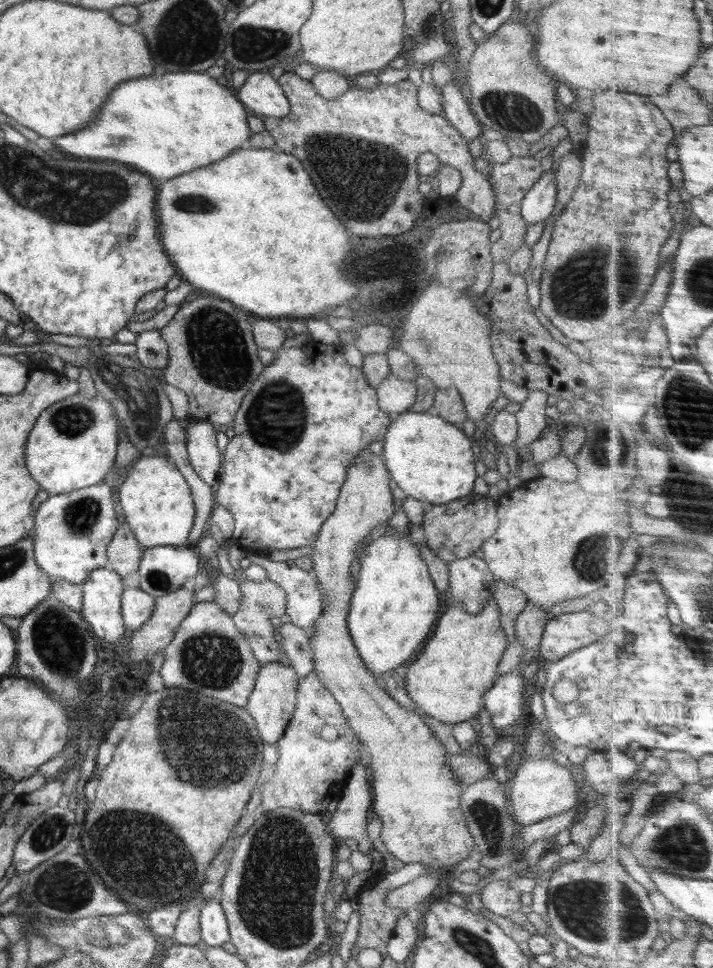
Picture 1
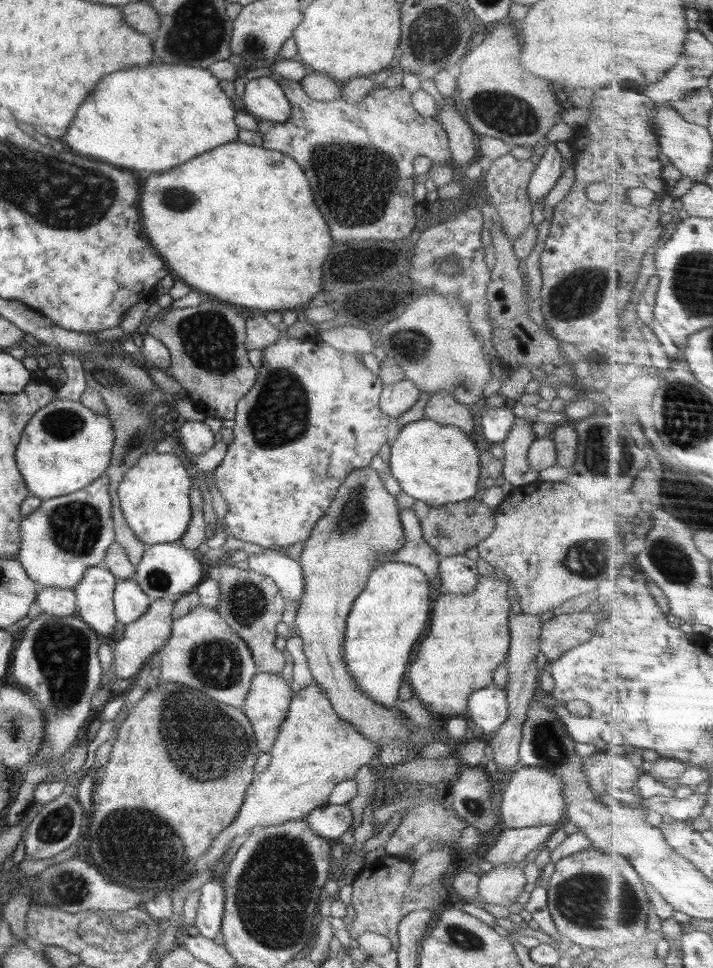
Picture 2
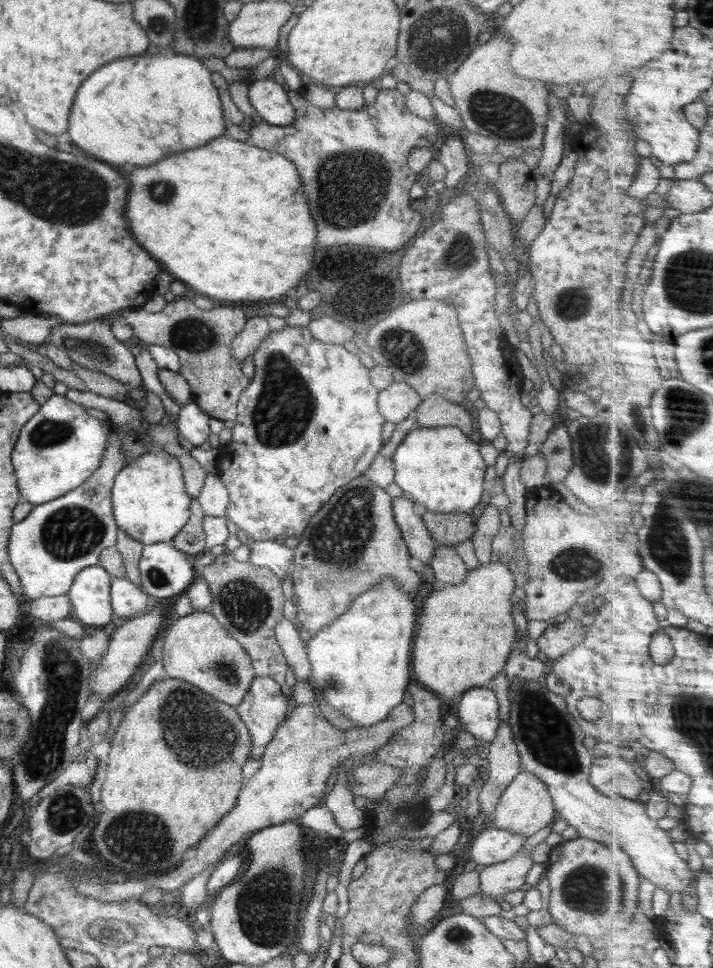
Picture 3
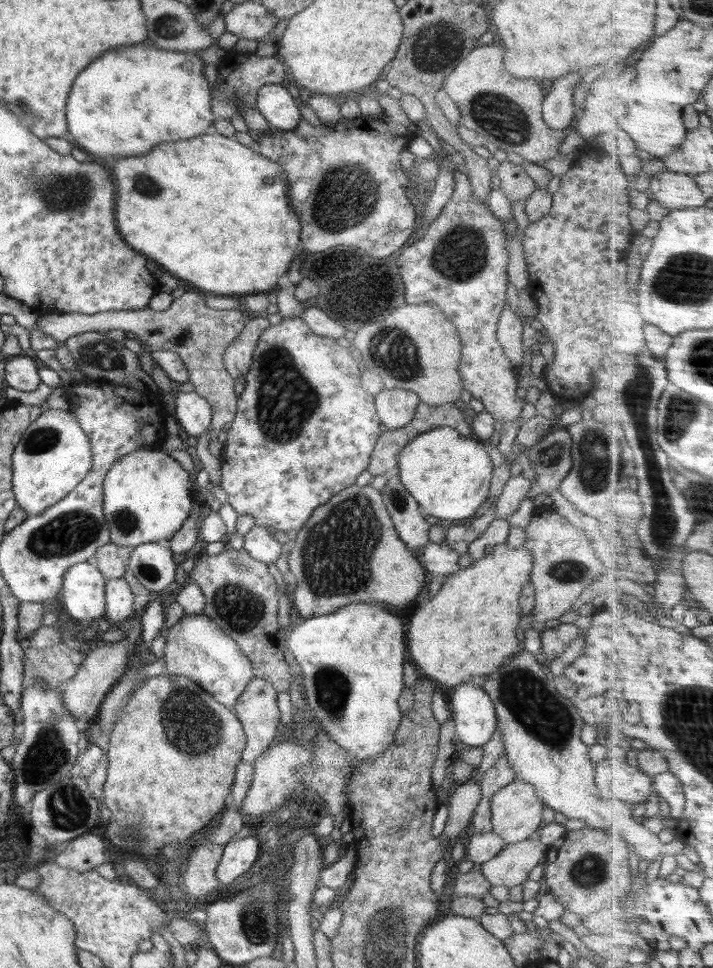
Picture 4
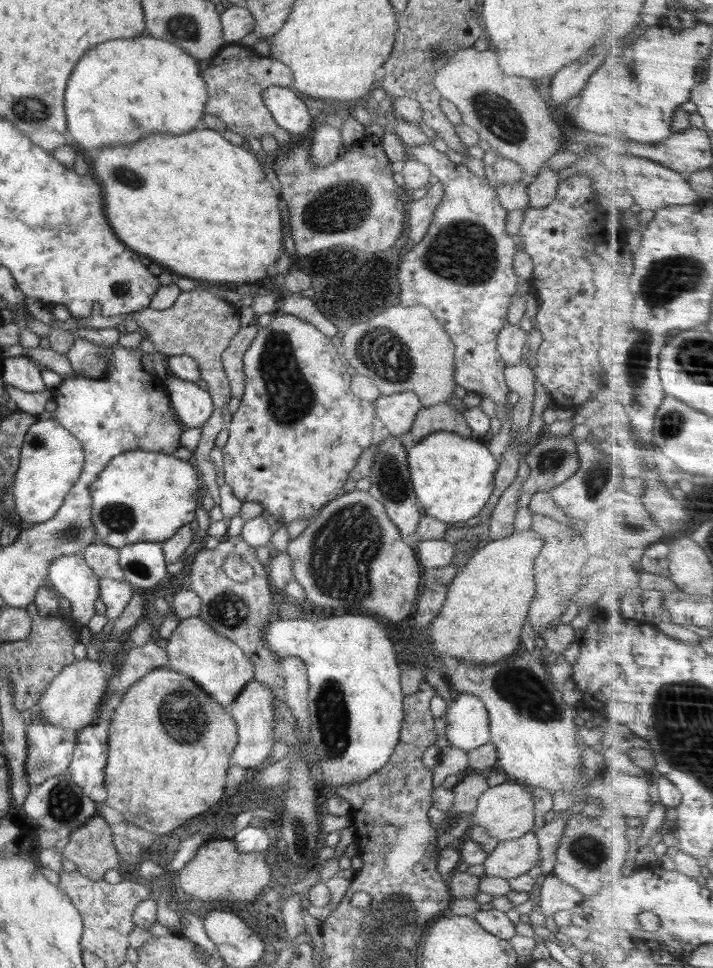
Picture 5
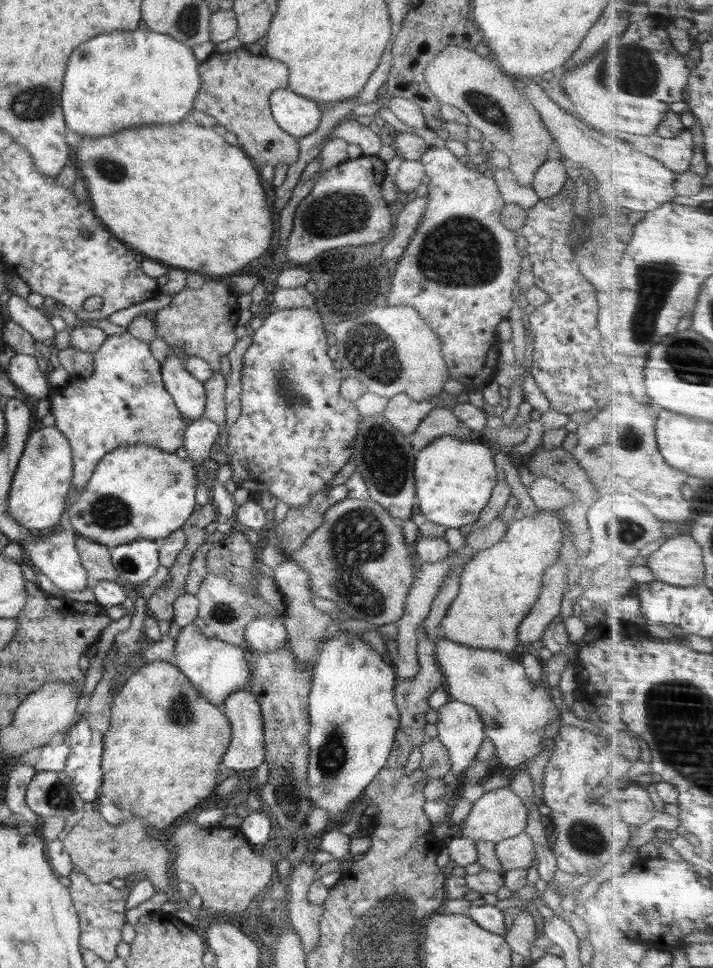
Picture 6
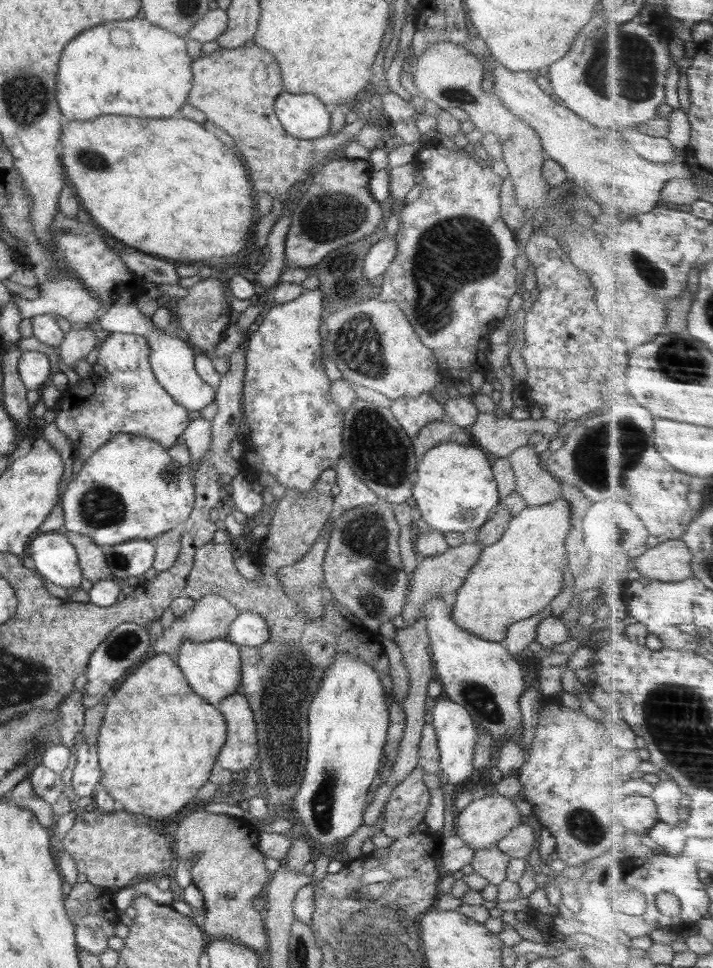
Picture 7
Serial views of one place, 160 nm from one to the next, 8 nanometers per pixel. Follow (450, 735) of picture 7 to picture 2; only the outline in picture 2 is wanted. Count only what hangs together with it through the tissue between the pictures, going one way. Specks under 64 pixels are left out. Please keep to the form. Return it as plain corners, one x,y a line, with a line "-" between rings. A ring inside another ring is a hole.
495,684
475,690
468,697
467,713
484,734
495,733
509,717
506,691

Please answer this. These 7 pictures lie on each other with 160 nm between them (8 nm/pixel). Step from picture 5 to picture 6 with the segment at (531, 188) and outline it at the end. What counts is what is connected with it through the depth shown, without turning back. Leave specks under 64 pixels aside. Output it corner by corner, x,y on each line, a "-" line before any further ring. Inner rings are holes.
548,159
538,167
530,186
540,199
549,199
565,188
567,178
564,161
562,159

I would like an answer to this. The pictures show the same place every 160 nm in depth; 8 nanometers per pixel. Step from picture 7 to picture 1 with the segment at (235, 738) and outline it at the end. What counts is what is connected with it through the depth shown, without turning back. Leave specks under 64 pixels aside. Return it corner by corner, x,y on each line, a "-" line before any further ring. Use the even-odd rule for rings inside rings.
285,661
269,662
261,665
255,687
248,698
245,709
256,721
260,738
264,743
274,744
274,742
278,742
283,737
296,708
299,679
294,669

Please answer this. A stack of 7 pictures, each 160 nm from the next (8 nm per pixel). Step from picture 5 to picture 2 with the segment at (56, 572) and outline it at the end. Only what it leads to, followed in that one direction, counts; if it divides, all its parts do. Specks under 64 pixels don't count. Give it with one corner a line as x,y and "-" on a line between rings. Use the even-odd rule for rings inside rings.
92,566
73,588
77,598
76,616
98,634
114,632
117,618
113,594
117,581
105,566

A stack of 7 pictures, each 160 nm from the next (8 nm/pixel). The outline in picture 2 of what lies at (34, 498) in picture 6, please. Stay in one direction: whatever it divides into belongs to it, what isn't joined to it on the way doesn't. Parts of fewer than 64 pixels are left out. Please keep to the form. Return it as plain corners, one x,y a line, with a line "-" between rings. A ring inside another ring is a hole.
55,398
28,420
16,448
14,456
26,488
42,501
84,489
108,469
114,432
109,418
94,413
79,400

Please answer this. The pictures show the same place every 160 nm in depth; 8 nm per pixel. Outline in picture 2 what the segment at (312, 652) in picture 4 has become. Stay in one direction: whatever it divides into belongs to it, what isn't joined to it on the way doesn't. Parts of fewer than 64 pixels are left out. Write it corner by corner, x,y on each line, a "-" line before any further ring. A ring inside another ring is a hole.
393,560
380,562
369,574
367,585
354,599
347,616
343,642
344,662
357,687
380,706
386,706
389,709
396,707
401,682
407,678
406,666
409,666
412,646
418,638
422,638
422,632
427,628
426,622
429,622
431,616
432,599
428,595
430,594
430,584
431,581
416,566

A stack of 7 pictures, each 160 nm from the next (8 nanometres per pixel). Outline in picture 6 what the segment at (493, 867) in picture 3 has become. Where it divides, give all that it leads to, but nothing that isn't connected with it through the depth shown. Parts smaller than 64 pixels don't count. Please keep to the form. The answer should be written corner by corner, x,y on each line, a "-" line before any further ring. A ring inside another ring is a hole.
526,830
514,838
497,842
495,853
504,872
515,868
528,869
536,863
535,846

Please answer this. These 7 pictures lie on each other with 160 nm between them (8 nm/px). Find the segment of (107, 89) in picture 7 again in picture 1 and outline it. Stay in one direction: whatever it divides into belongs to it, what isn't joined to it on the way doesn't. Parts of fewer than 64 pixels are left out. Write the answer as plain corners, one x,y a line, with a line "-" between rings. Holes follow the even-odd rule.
206,72
152,74
150,77
132,79
120,84
110,94
106,106
100,110
98,118
88,128
62,138
54,138
52,144
58,146
60,152
64,150
80,158
118,160
122,164
134,166
140,172
148,172
154,178
176,178
190,170
220,162
235,150
248,145
251,131
246,121
246,111
234,91
220,86
217,80
210,78

